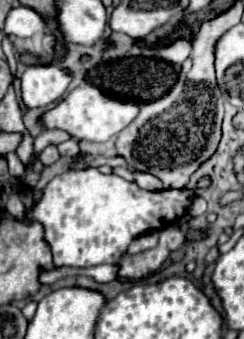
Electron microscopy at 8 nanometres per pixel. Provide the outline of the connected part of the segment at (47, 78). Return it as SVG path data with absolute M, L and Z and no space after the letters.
M51 63L51 65L27 65L21 75L23 101L29 109L43 109L63 97L73 75Z

